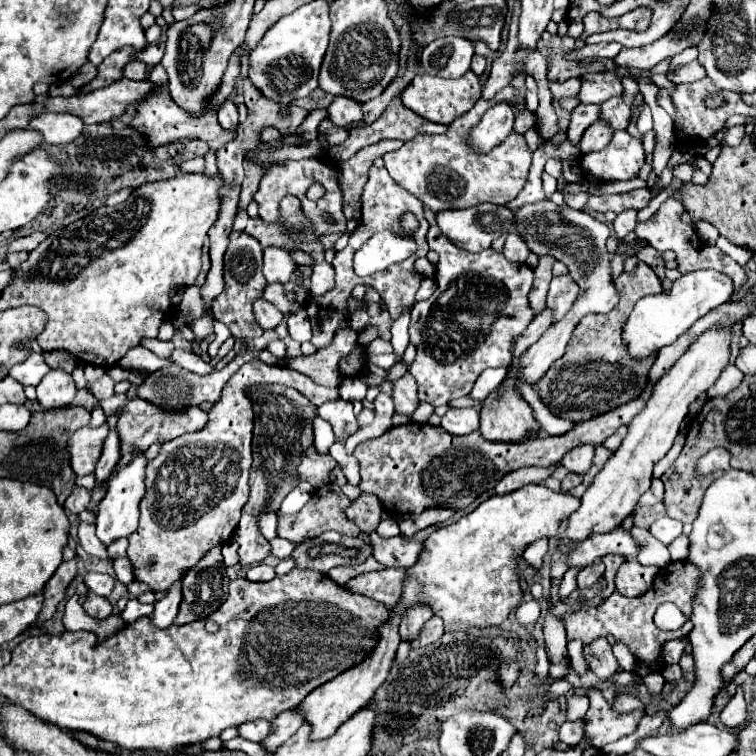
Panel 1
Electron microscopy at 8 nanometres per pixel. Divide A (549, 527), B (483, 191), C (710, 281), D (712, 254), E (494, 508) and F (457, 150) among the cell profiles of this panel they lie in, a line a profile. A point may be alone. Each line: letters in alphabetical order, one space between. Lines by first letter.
A E
B F
C
D

